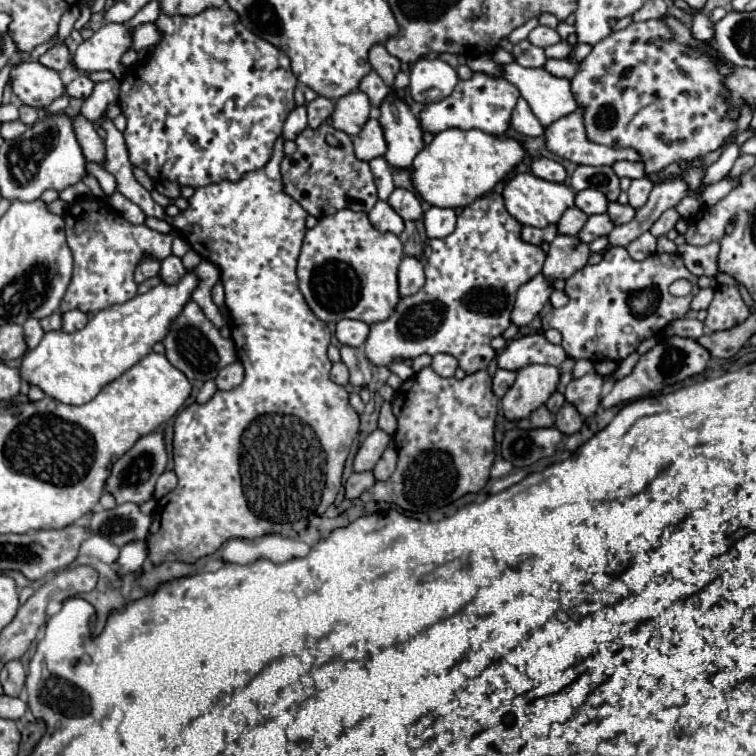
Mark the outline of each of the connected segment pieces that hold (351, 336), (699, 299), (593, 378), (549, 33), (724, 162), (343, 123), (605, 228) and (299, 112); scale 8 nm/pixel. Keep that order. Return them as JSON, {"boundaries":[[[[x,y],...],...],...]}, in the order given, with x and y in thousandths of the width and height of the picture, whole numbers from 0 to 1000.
{"boundaries":[[[[451,422],[446,427],[443,446],[448,448],[451,456],[464,456],[464,459],[478,459],[488,443],[488,430],[480,425],[470,422]]],[[[927,382],[919,393],[917,393],[917,401],[914,401],[914,411],[925,411],[925,409],[935,409],[938,401],[943,396],[943,382]]],[[[776,493],[766,501],[758,501],[750,509],[747,517],[747,528],[755,530],[758,536],[763,536],[766,546],[771,552],[779,552],[790,544],[792,530],[795,530],[795,512],[798,512],[798,499],[790,493]]],[[[718,33],[708,36],[708,38],[700,44],[697,52],[700,52],[705,60],[710,60],[710,62],[726,62],[726,60],[734,60],[734,57],[742,54],[734,38],[729,38],[729,36],[718,36]]],[[[967,189],[967,192],[956,200],[956,205],[951,208],[951,213],[943,216],[943,218],[938,218],[938,221],[933,224],[930,237],[927,237],[927,247],[935,247],[935,245],[940,245],[940,242],[954,239],[954,237],[967,226],[967,221],[970,221],[972,210],[978,208],[978,202],[980,202],[980,194],[978,194],[975,189]]],[[[464,120],[462,126],[454,126],[446,134],[443,149],[438,152],[438,163],[448,173],[456,173],[459,179],[467,181],[478,173],[478,168],[488,157],[488,147],[491,147],[488,128],[480,120]]],[[[798,282],[798,284],[782,284],[774,295],[774,300],[763,308],[763,316],[769,321],[782,321],[787,319],[790,313],[798,313],[798,311],[806,311],[806,306],[811,303],[813,298],[808,295],[808,290]]],[[[393,139],[374,168],[374,184],[390,184],[401,171],[406,168],[406,142],[403,139]]]]}

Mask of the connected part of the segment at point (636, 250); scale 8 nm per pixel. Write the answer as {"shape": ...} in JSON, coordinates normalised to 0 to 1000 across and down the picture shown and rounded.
{"shape":[[[851,308],[848,313],[843,313],[840,319],[835,319],[835,321],[829,324],[829,332],[832,332],[832,337],[835,337],[837,343],[851,345],[851,343],[856,343],[858,337],[866,335],[866,324],[869,324],[869,316],[866,316],[861,308]]]}

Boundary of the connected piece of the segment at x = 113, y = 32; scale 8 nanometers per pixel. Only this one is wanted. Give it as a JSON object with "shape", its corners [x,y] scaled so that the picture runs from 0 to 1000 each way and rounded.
{"shape":[[[139,30],[123,44],[120,52],[110,54],[97,73],[97,86],[104,97],[147,94],[152,104],[163,104],[165,89],[160,83],[163,70],[176,62],[173,38],[163,30]]]}

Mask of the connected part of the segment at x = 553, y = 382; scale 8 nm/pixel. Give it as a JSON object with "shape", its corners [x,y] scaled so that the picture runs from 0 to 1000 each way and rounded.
{"shape":[[[697,483],[684,491],[679,512],[663,528],[668,552],[687,557],[734,520],[739,509],[739,488],[731,483]]]}

